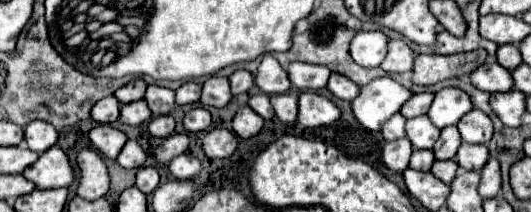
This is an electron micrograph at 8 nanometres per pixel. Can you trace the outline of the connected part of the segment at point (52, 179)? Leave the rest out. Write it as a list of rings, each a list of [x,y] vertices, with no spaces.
[[[52,146],[50,150],[46,150],[22,174],[32,180],[36,188],[62,188],[70,186],[76,180],[76,172],[60,146]]]

